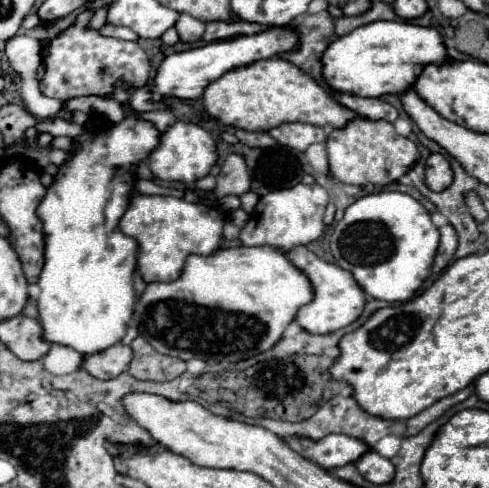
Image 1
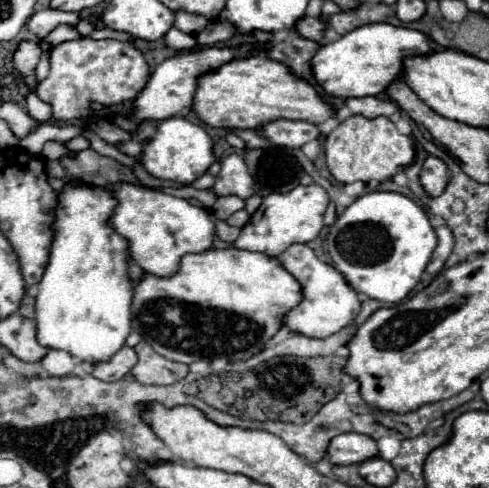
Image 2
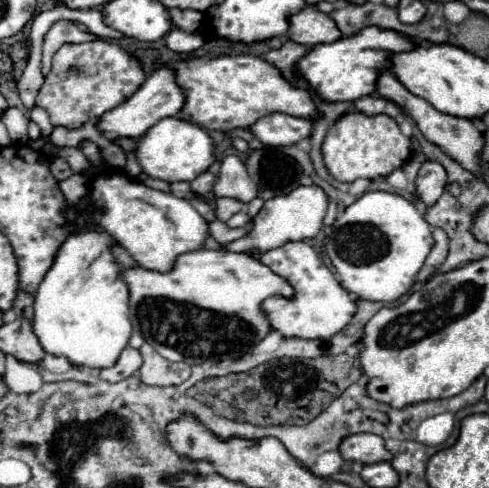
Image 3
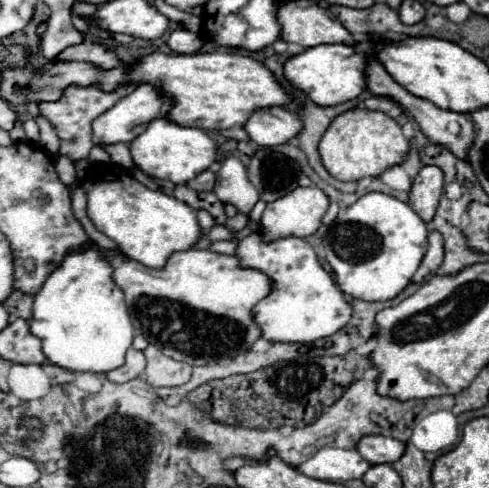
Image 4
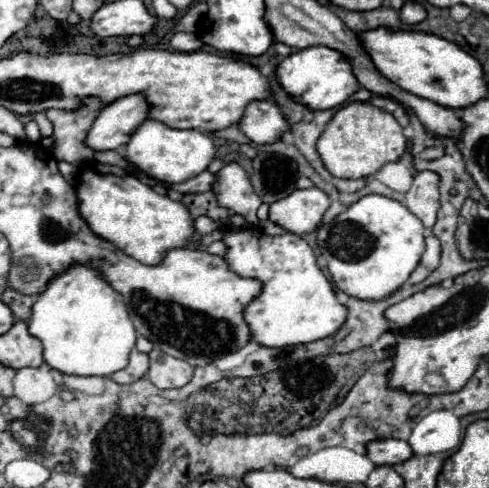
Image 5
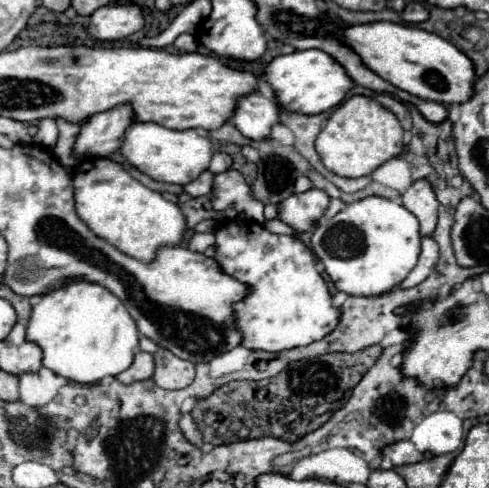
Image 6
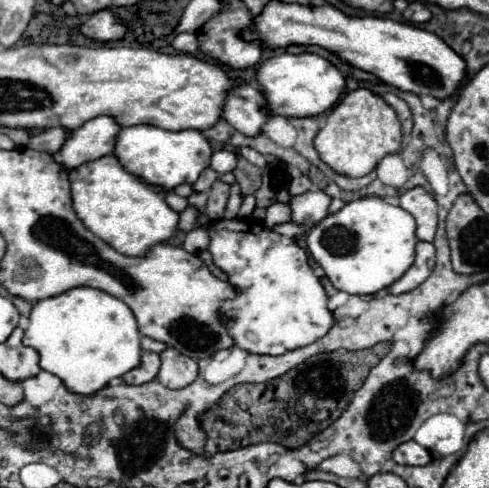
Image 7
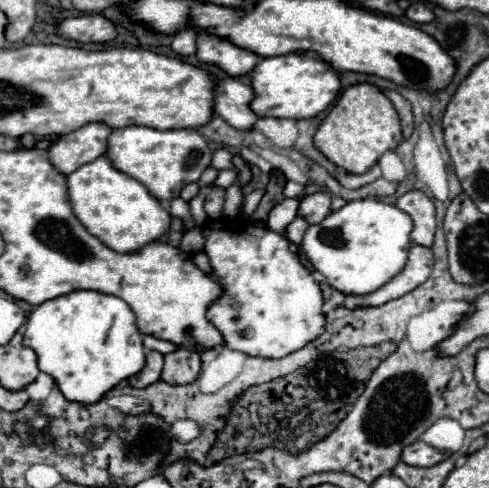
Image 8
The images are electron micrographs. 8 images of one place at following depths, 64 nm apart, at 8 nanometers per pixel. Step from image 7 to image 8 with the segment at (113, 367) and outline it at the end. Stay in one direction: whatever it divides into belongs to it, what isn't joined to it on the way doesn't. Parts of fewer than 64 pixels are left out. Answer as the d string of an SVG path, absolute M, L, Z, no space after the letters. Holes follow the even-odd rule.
M74 290L54 300L42 302L28 316L24 344L36 352L38 368L56 380L58 388L68 400L82 402L82 404L94 404L120 380L126 380L128 376L140 372L146 364L146 352L142 346L144 336L138 332L134 322L136 318L124 300L110 296L110 294L94 292L94 290Z

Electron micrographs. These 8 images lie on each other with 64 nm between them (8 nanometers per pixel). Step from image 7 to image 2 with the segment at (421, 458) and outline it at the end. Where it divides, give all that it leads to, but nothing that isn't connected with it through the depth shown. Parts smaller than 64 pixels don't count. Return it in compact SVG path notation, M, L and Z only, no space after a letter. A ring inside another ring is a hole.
M340 434L334 436L326 448L326 458L334 466L360 464L372 456L378 456L376 440L364 434Z

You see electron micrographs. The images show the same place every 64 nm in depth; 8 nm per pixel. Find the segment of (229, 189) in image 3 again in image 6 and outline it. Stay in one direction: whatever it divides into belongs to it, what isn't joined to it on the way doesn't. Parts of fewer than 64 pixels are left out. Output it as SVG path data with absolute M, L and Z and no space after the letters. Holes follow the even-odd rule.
M228 168L226 172L214 176L212 204L216 210L226 210L232 206L236 208L236 212L244 212L246 220L264 224L264 204L252 196L250 184L234 168Z

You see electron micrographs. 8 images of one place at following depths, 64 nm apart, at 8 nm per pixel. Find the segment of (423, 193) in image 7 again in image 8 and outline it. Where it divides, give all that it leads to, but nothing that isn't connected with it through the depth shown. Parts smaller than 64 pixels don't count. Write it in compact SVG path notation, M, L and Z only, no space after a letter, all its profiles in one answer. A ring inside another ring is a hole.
M412 190L400 196L396 206L406 214L410 214L414 220L412 242L422 246L432 246L436 232L436 208L432 198L426 196L422 190Z

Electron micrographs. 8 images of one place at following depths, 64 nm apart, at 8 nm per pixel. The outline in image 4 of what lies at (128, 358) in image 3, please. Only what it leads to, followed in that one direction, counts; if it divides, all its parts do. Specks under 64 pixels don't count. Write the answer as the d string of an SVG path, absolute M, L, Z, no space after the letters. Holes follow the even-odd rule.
M130 348L130 350L126 352L126 362L124 362L120 368L116 368L116 370L104 374L104 376L106 376L110 382L128 382L128 380L132 380L132 378L138 378L138 376L144 372L144 368L146 368L146 358L144 358L144 354L142 354L140 350Z

